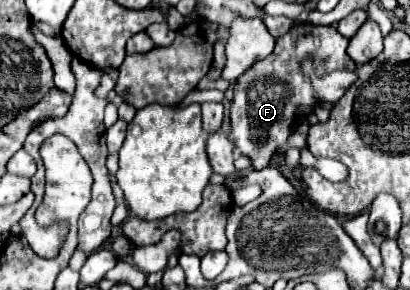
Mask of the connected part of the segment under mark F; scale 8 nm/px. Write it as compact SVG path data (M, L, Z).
M302 22L302 24L294 24L290 28L288 34L276 38L276 48L274 52L262 60L256 62L250 70L246 70L234 84L234 98L232 98L232 106L230 106L230 126L232 126L232 136L234 136L234 146L242 156L248 156L252 162L252 170L262 170L266 166L270 166L274 154L278 152L280 146L284 146L292 134L294 122L296 118L300 118L300 114L308 108L312 108L316 104L316 92L310 84L310 80L306 76L300 74L300 60L312 50L312 54L316 54L316 50L324 50L324 60L318 60L316 66L316 74L318 76L326 76L334 70L354 70L356 64L350 60L350 56L346 54L346 46L348 40L338 34L338 30L334 26L314 26L310 22Z

